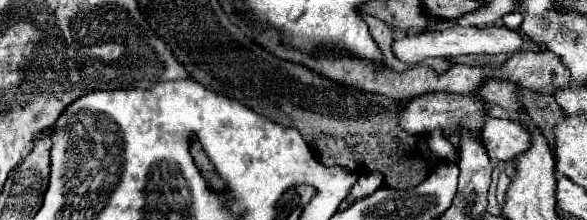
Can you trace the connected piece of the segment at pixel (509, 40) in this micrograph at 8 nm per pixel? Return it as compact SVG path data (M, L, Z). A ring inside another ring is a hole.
M453 26L453 28L445 28L445 30L425 32L419 36L403 36L403 38L397 36L397 40L393 42L393 52L403 62L419 64L429 56L447 58L447 56L459 56L459 54L513 54L513 52L523 50L523 42L527 42L527 40L537 44L533 38L519 34L519 32L505 28L505 26L501 26L501 28L497 28L497 26L485 26L485 28Z

